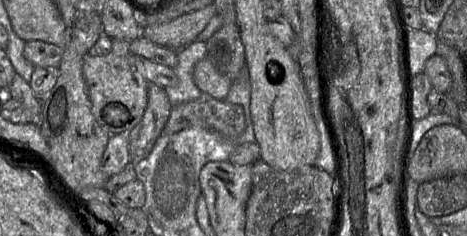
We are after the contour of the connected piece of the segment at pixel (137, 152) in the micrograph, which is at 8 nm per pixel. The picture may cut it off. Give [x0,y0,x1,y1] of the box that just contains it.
[128,83,172,161]

